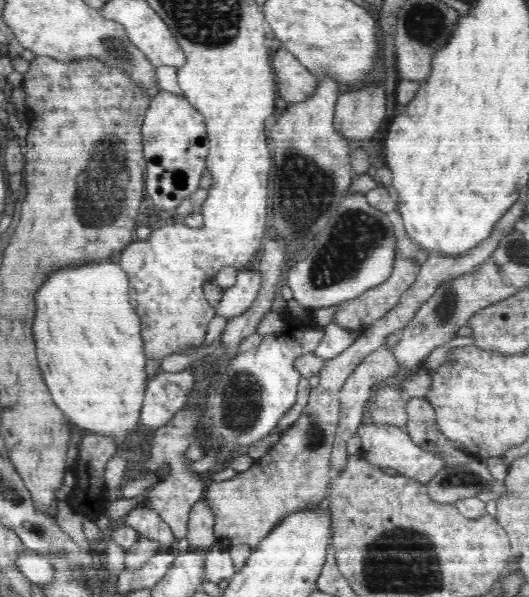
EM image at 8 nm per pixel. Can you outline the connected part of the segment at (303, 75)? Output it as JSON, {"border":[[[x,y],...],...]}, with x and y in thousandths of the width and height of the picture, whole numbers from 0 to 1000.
{"border":[[[526,80],[512,90],[524,161],[544,174],[582,169],[597,156],[603,132],[594,129],[548,85]]]}

